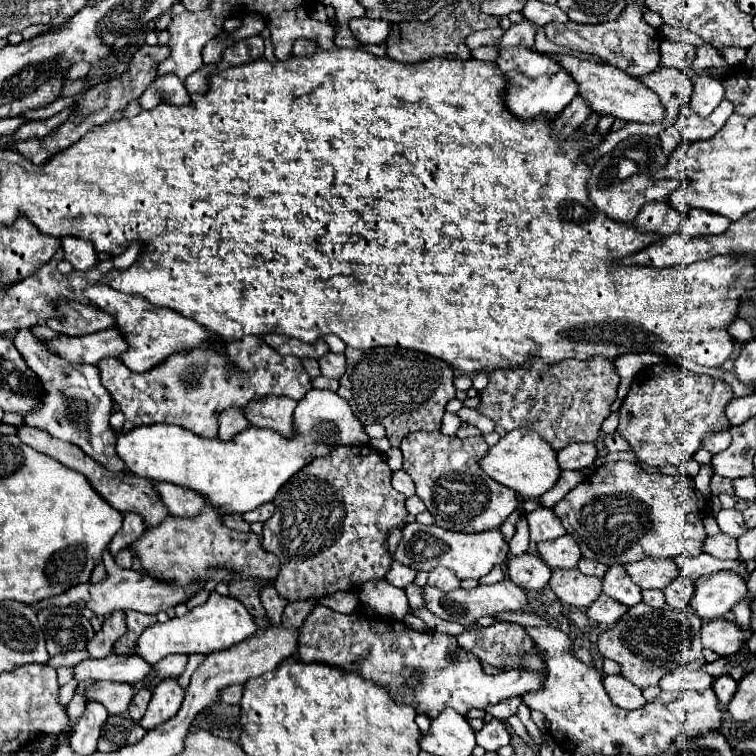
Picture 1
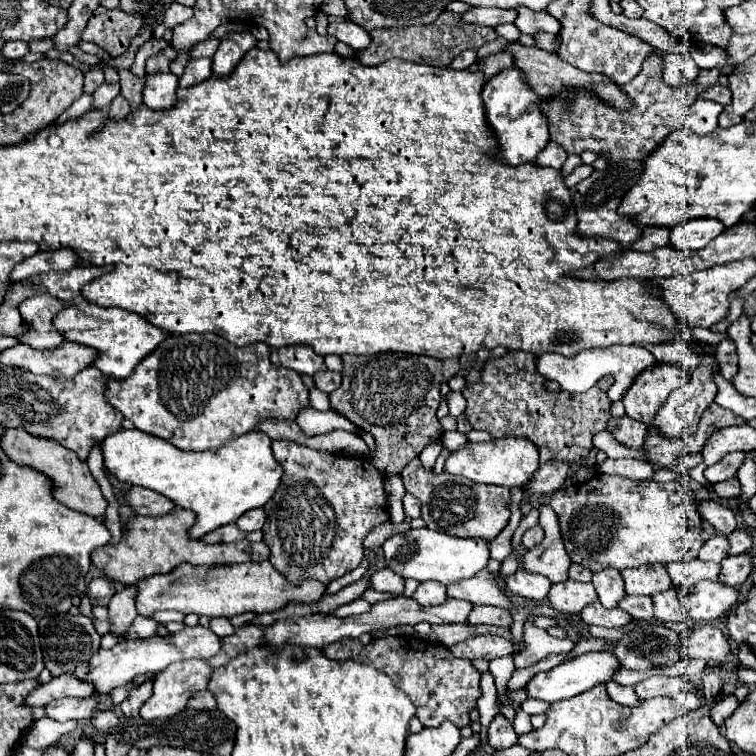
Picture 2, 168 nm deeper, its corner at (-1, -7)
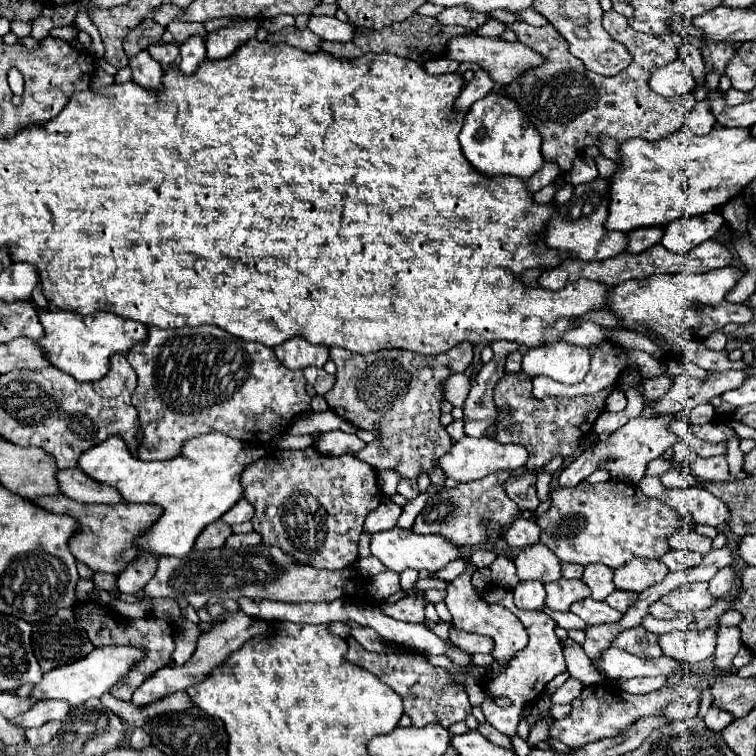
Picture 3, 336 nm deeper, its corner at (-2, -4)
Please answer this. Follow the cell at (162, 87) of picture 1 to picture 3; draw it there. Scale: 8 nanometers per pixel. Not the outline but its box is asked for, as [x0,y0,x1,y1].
[129,51,163,93]

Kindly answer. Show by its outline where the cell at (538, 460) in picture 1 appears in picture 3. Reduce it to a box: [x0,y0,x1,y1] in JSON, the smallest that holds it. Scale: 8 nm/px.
[439,435,529,483]

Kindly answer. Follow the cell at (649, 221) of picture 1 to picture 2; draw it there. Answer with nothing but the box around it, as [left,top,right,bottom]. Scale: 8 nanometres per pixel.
[632,226,670,252]

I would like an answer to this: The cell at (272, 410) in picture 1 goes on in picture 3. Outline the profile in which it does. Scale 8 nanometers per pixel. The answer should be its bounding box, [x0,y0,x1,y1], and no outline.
[243,447,383,571]

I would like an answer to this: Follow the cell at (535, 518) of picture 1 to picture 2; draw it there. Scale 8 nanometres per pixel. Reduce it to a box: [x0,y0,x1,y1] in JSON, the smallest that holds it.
[522,526,544,548]

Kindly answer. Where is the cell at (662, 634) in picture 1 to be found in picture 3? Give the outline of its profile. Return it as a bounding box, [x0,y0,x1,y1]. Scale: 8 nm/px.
[613,625,663,657]

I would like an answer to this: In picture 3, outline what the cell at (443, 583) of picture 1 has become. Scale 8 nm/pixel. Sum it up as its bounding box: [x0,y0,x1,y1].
[383,593,427,623]

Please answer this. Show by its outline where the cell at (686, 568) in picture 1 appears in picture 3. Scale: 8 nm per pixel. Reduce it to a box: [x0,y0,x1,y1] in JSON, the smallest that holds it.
[661,551,703,571]

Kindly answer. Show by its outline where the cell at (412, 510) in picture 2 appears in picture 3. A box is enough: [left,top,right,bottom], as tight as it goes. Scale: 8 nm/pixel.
[397,479,421,499]

